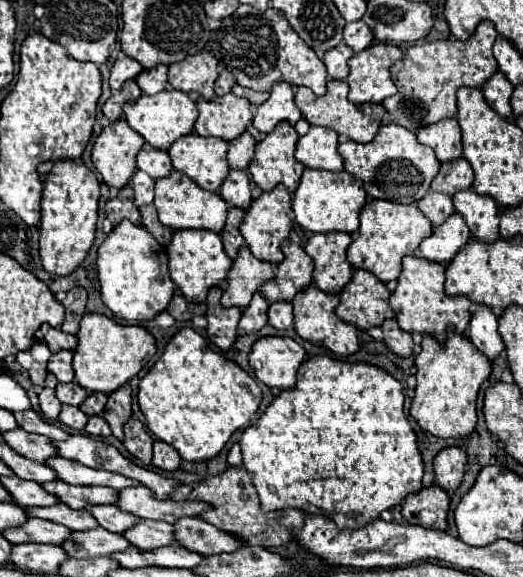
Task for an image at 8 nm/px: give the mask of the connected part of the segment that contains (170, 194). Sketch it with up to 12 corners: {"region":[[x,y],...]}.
{"region":[[179,171],[155,181],[153,205],[171,229],[219,233],[227,203]]}

